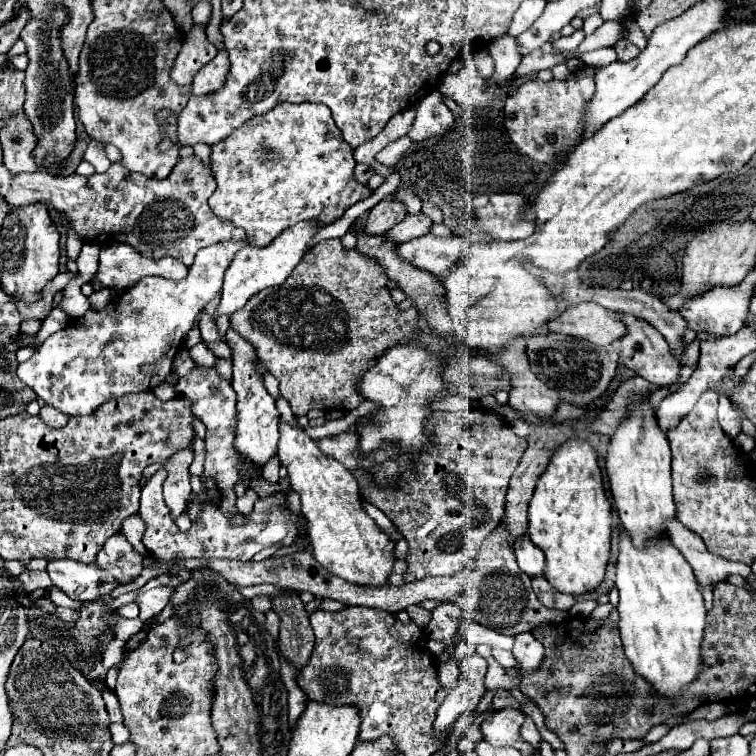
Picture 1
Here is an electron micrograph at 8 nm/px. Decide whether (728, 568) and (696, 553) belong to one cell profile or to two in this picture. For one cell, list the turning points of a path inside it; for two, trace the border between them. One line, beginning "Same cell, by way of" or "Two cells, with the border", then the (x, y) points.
Same cell, by way of (710, 569)

